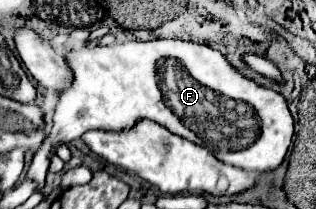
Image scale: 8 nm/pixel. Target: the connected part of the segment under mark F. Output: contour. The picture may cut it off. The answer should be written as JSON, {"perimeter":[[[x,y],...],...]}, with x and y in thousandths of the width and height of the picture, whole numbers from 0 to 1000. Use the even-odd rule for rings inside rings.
{"perimeter":[[[487,187],[487,196],[405,196],[405,206],[373,206],[373,215],[266,215],[259,234],[247,244],[209,244],[203,254],[203,282],[209,301],[222,311],[222,340],[228,340],[228,397],[196,426],[184,445],[184,493],[177,493],[177,531],[171,531],[171,608],[165,627],[146,646],[146,675],[127,694],[127,713],[108,732],[108,761],[101,761],[101,789],[95,789],[95,818],[89,818],[89,847],[120,866],[120,914],[133,904],[139,885],[139,847],[152,828],[152,789],[158,789],[158,751],[177,732],[177,703],[184,694],[203,694],[203,684],[222,684],[228,665],[247,665],[266,627],[278,617],[329,617],[329,627],[380,627],[380,617],[399,617],[399,608],[418,608],[430,589],[430,569],[443,560],[462,560],[462,569],[481,569],[519,608],[532,608],[544,636],[570,646],[570,656],[589,656],[595,675],[614,675],[627,694],[639,694],[639,646],[646,646],[646,675],[652,675],[652,703],[703,770],[703,780],[722,780],[722,789],[741,789],[741,799],[759,799],[759,809],[778,809],[778,818],[816,818],[816,828],[835,828],[835,818],[861,818],[873,809],[905,732],[911,732],[911,703],[924,684],[924,646],[930,646],[930,569],[911,531],[911,502],[899,483],[899,464],[861,426],[835,426],[823,407],[810,407],[804,388],[766,368],[709,273],[696,244],[677,244],[665,234],[658,215],[633,215],[633,206],[608,206],[608,196],[576,196],[576,187]]]}

